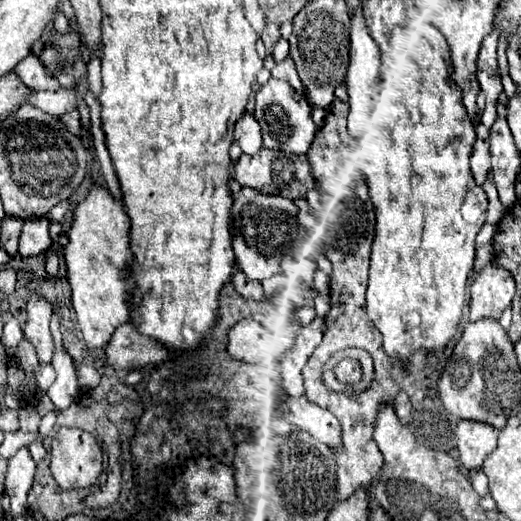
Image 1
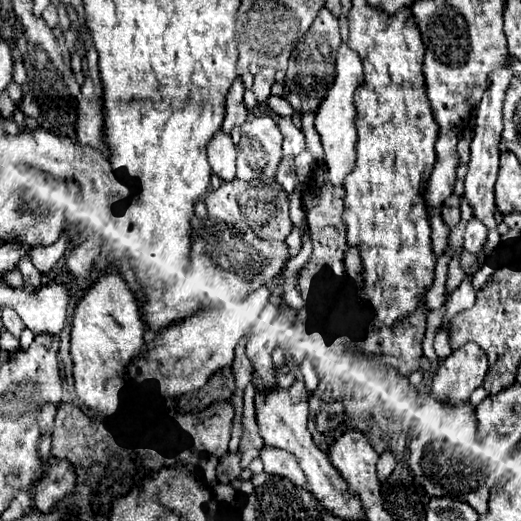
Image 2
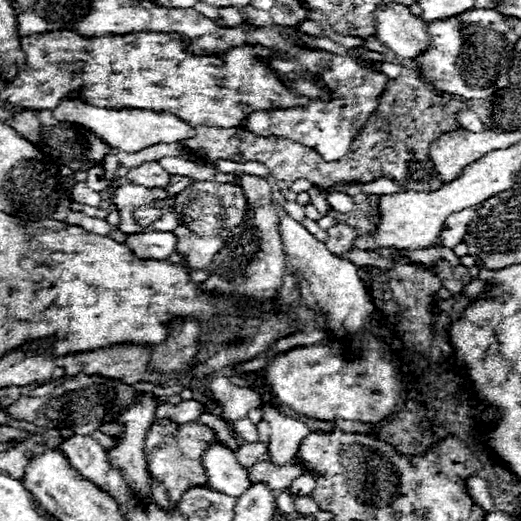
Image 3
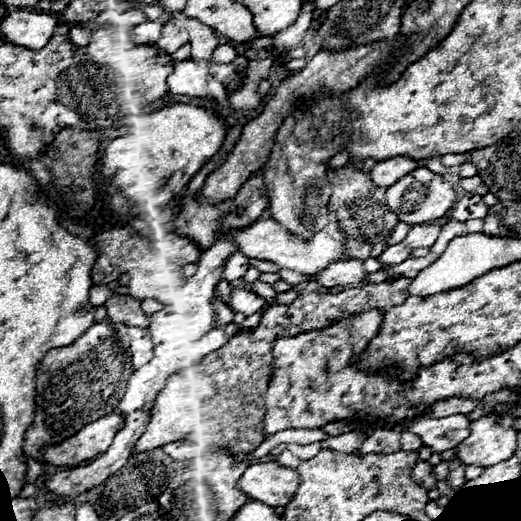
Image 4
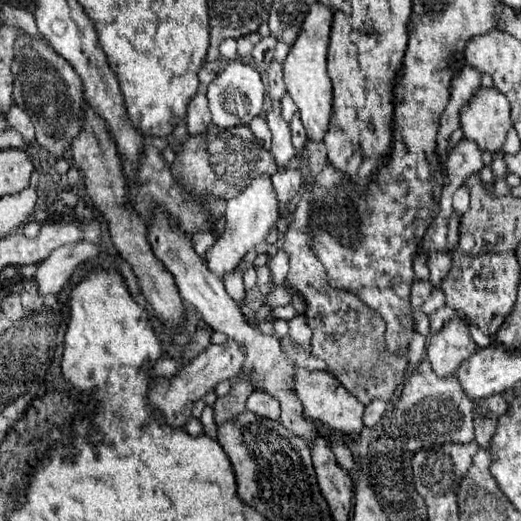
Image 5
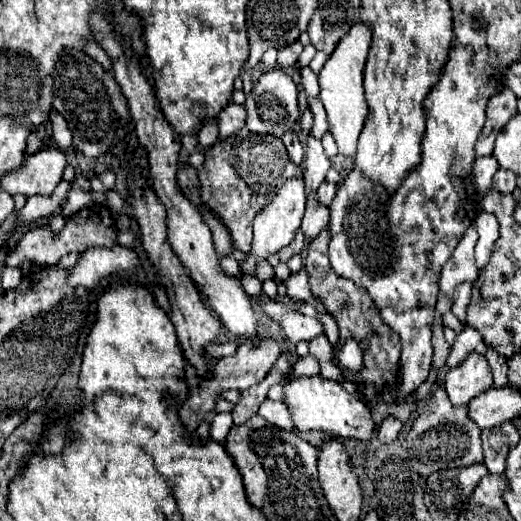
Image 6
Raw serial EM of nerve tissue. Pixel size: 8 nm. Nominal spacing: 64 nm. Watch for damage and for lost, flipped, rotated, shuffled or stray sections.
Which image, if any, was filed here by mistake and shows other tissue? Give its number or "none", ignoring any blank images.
none

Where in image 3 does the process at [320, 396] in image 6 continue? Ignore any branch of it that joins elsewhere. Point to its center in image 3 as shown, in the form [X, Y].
[453, 152]

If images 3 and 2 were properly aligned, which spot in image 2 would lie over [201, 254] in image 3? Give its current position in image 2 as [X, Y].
[217, 204]

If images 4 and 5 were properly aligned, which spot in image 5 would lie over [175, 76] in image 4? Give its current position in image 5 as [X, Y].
[36, 287]

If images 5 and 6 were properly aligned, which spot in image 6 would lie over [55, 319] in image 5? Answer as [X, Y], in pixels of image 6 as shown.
[76, 319]

